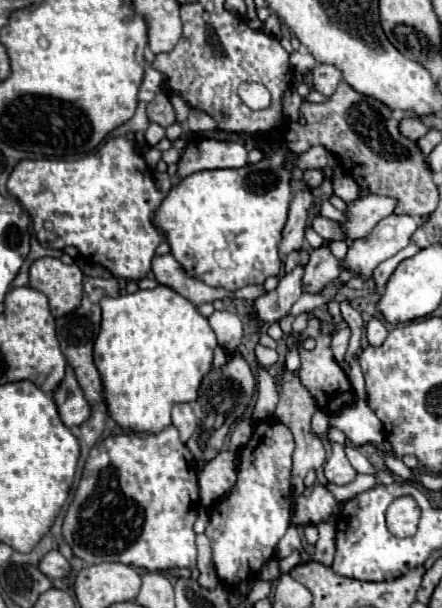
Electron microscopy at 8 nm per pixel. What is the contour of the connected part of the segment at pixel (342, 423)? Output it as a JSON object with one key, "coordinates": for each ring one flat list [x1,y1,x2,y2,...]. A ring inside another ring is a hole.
{"coordinates":[[354,399,350,407,344,407,340,413,330,417,330,423,344,431,344,435,356,445,376,445,384,441,384,427,380,425,380,419,376,413,368,407,364,399]]}

